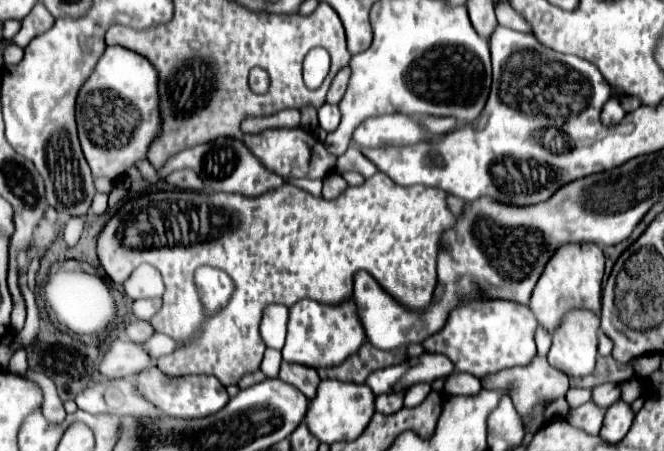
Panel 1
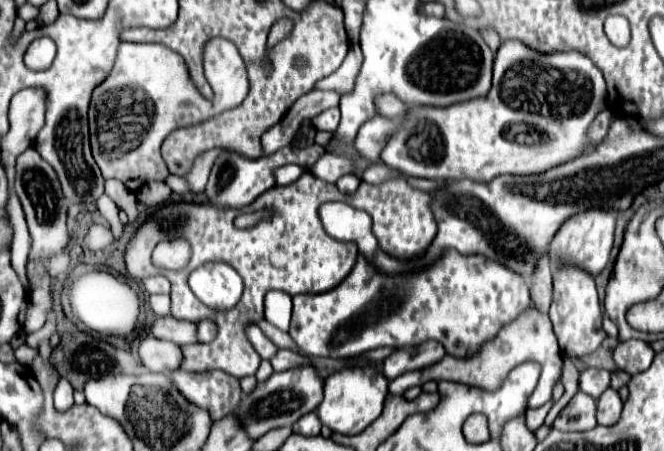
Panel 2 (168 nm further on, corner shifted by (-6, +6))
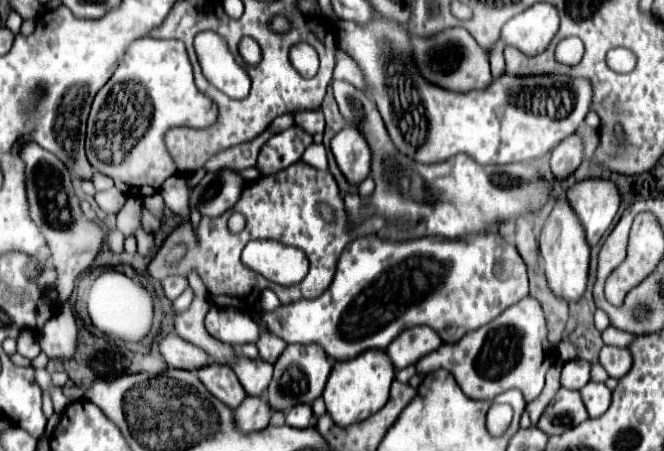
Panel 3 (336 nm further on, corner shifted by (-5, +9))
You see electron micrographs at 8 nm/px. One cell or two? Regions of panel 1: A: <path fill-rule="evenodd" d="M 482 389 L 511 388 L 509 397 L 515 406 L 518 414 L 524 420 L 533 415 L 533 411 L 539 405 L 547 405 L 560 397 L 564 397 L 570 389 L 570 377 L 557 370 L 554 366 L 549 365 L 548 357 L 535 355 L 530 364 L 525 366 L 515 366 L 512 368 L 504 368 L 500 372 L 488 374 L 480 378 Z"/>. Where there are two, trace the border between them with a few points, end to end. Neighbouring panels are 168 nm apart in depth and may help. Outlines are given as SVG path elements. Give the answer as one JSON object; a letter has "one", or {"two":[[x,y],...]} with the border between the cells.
{"A":"one"}

